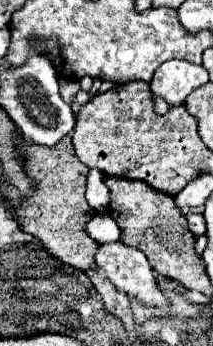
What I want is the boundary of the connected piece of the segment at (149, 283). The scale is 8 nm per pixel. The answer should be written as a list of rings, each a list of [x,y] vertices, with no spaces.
[[[121,241],[99,245],[99,249],[95,253],[95,265],[97,265],[97,271],[101,275],[105,275],[119,291],[125,291],[127,295],[141,299],[143,303],[147,303],[149,307],[155,307],[155,309],[167,309],[169,307],[167,299],[157,289],[157,281],[153,277],[153,269],[151,269],[149,261],[145,259],[145,255],[139,249],[131,249],[131,247],[123,245]]]

